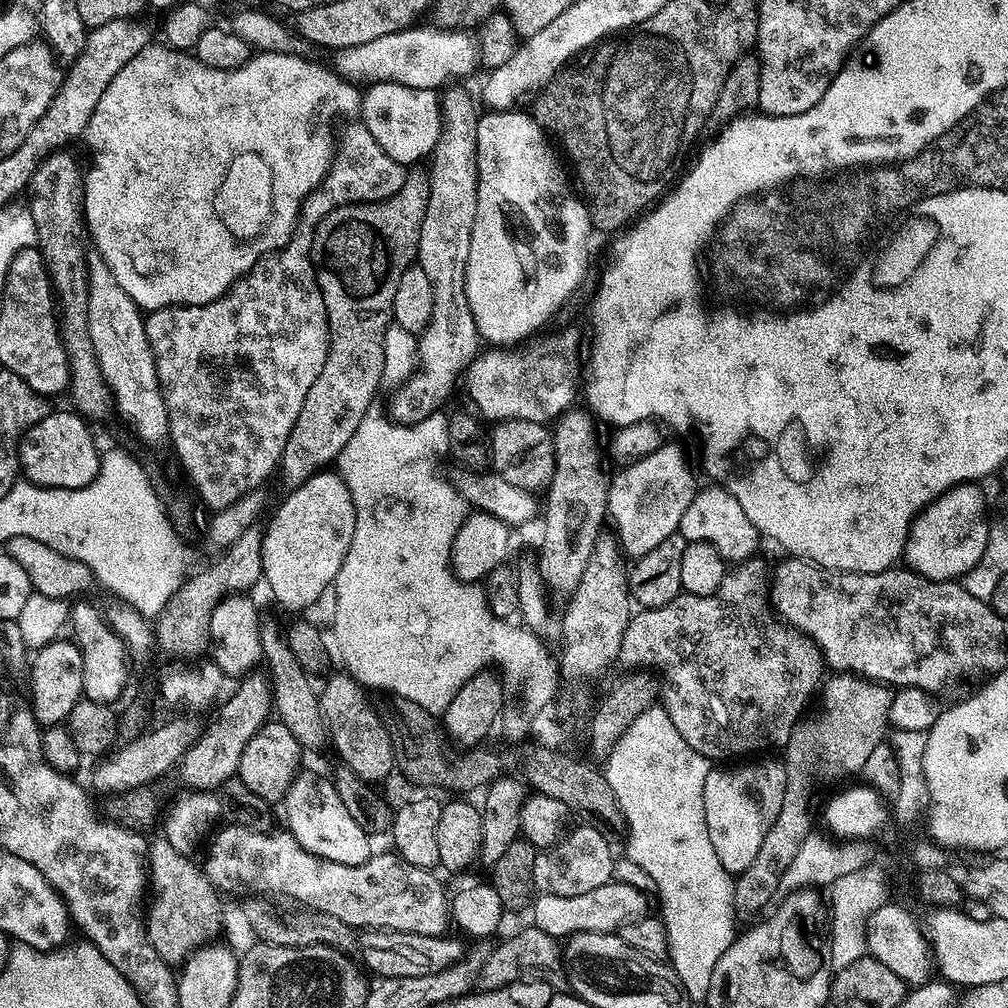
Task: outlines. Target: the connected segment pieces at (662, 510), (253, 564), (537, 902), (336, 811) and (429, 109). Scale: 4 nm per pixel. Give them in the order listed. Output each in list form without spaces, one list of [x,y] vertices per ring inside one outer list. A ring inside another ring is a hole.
[[[668,442],[661,443],[658,450],[620,471],[616,477],[611,477],[608,485],[607,519],[616,527],[615,539],[623,555],[642,558],[665,538],[679,533],[682,514],[686,514],[686,506],[690,506],[696,496],[698,483],[683,454]]]
[[[259,523],[246,526],[238,539],[225,550],[224,553],[212,562],[208,570],[204,570],[197,576],[189,575],[179,590],[170,600],[164,613],[155,617],[155,637],[159,643],[165,644],[172,652],[181,652],[184,656],[194,656],[210,644],[210,618],[214,614],[214,606],[225,596],[244,594],[257,583],[261,583],[264,567],[262,566],[262,552],[264,531]]]
[[[609,882],[598,886],[598,890],[589,890],[587,894],[574,894],[573,896],[546,896],[537,895],[530,905],[534,924],[546,934],[555,938],[567,938],[576,932],[610,932],[615,933],[630,920],[637,920],[645,911],[644,896],[632,884],[616,884]]]
[[[308,770],[301,771],[295,783],[282,801],[282,809],[288,815],[287,831],[296,834],[304,849],[324,860],[338,862],[342,866],[358,866],[374,855],[374,848],[369,833],[365,832],[354,818],[350,818],[350,810],[346,810],[342,798],[338,798],[338,790],[334,790],[331,779],[327,775],[315,776]],[[300,804],[308,804],[300,812]]]
[[[393,80],[372,82],[367,86],[368,92],[366,88],[359,115],[364,127],[374,134],[374,142],[378,142],[394,162],[405,166],[419,165],[416,163],[423,156],[424,159],[431,157],[444,128],[441,97],[433,89],[402,86]]]

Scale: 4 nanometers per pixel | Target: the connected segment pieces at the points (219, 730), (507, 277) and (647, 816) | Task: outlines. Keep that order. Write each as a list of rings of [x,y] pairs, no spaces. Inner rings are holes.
[[[249,674],[239,681],[232,697],[216,712],[216,717],[204,728],[200,737],[187,749],[182,759],[182,769],[192,782],[192,788],[201,791],[219,790],[226,781],[233,779],[240,771],[242,750],[246,742],[264,724],[269,723],[274,712],[274,689],[269,677]]]
[[[485,111],[481,115],[476,131],[476,217],[470,234],[470,258],[466,262],[466,298],[470,302],[470,310],[474,314],[474,322],[480,331],[481,341],[492,346],[511,346],[528,340],[533,334],[539,333],[545,327],[543,324],[575,294],[576,287],[583,282],[584,273],[588,268],[585,259],[585,241],[593,231],[593,226],[588,220],[588,211],[585,207],[579,206],[577,201],[572,200],[567,187],[564,187],[563,177],[552,162],[556,153],[544,129],[527,111],[516,111]]]
[[[662,706],[647,708],[641,716],[634,718],[622,738],[618,738],[611,752],[607,753],[606,760],[608,765],[603,765],[602,771],[608,779],[610,790],[614,790],[620,813],[624,815],[628,832],[628,856],[652,879],[664,903],[662,919],[668,935],[667,963],[678,974],[678,982],[682,982],[684,995],[689,1001],[707,1001],[711,979],[714,978],[714,966],[718,966],[718,958],[726,954],[734,939],[734,876],[724,869],[722,862],[718,862],[718,854],[714,854],[710,830],[706,830],[706,810],[702,802],[710,762],[689,746],[682,734],[678,734],[670,714]]]

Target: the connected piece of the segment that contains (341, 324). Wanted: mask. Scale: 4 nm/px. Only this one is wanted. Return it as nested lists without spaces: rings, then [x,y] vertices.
[[[412,170],[412,171],[409,171],[409,172],[408,172],[408,177],[407,177],[407,178],[406,178],[406,182],[402,182],[402,190],[398,190],[398,194],[394,194],[394,195],[393,195],[393,196],[391,196],[391,197],[390,197],[390,198],[386,198],[386,199],[385,199],[385,200],[379,200],[379,201],[378,201],[378,203],[377,203],[377,204],[347,204],[347,205],[346,205],[346,206],[344,206],[344,207],[342,207],[342,208],[339,208],[339,209],[338,209],[338,210],[334,210],[334,211],[333,211],[333,212],[331,212],[331,214],[329,214],[329,215],[327,215],[327,216],[326,216],[326,218],[325,218],[325,219],[324,219],[324,221],[322,221],[322,223],[321,223],[321,224],[320,224],[320,227],[319,227],[319,228],[318,228],[318,229],[317,229],[317,233],[318,233],[318,234],[319,234],[319,235],[320,235],[320,238],[318,238],[318,244],[322,244],[322,242],[324,242],[324,240],[326,240],[326,238],[328,238],[328,236],[332,236],[332,234],[330,234],[330,230],[332,230],[332,228],[334,228],[334,226],[336,226],[336,224],[338,224],[338,222],[340,222],[340,220],[344,220],[344,218],[352,218],[352,216],[354,216],[354,218],[358,218],[358,220],[364,220],[364,222],[370,222],[370,224],[374,224],[374,226],[376,226],[376,228],[378,228],[378,230],[380,230],[380,232],[382,232],[382,234],[384,234],[384,236],[386,236],[386,240],[388,240],[388,244],[390,244],[390,248],[392,248],[392,264],[394,264],[394,266],[392,266],[392,270],[390,270],[390,278],[398,278],[398,279],[399,279],[399,280],[388,280],[388,284],[386,284],[386,286],[384,286],[384,288],[380,288],[380,292],[376,292],[376,296],[374,296],[374,298],[370,298],[370,300],[364,300],[364,302],[354,302],[354,300],[352,300],[352,298],[348,298],[348,296],[346,296],[346,298],[344,298],[344,290],[342,290],[342,286],[340,286],[340,282],[338,282],[338,280],[334,280],[334,276],[330,276],[330,272],[324,272],[324,270],[322,270],[322,274],[316,274],[316,281],[317,281],[317,282],[318,282],[318,286],[319,286],[319,287],[320,287],[320,293],[321,293],[321,294],[322,294],[322,298],[323,298],[323,299],[324,299],[324,305],[325,305],[325,306],[326,306],[326,318],[327,318],[327,319],[328,319],[328,357],[327,357],[327,358],[326,358],[326,362],[325,362],[325,363],[324,363],[324,365],[323,365],[323,366],[322,366],[322,374],[318,374],[318,378],[317,378],[317,380],[315,380],[315,381],[314,381],[314,386],[310,386],[310,391],[309,391],[309,392],[308,392],[308,393],[306,393],[306,402],[302,402],[302,410],[301,410],[301,412],[299,412],[299,413],[298,413],[298,422],[294,422],[294,430],[290,430],[290,438],[286,438],[286,446],[285,446],[285,447],[284,447],[284,449],[283,449],[283,450],[282,450],[282,454],[281,454],[281,455],[280,455],[280,463],[279,463],[279,465],[278,465],[278,477],[279,477],[279,476],[280,476],[280,484],[281,484],[281,486],[282,486],[282,487],[284,487],[284,490],[291,490],[291,489],[294,489],[294,488],[297,488],[297,487],[298,487],[298,486],[302,486],[302,485],[303,485],[303,484],[304,484],[304,483],[306,483],[306,481],[308,481],[308,479],[309,479],[309,478],[310,478],[310,477],[311,477],[311,476],[314,476],[314,475],[316,475],[316,473],[317,473],[317,472],[319,472],[319,471],[321,471],[321,470],[324,470],[324,469],[327,469],[327,468],[328,468],[328,467],[329,467],[329,465],[331,465],[331,464],[332,464],[332,463],[333,463],[333,462],[334,462],[334,461],[336,461],[336,459],[337,459],[337,458],[338,458],[338,457],[339,457],[339,456],[340,456],[340,455],[341,455],[341,454],[342,454],[342,446],[346,446],[346,442],[350,442],[350,437],[351,437],[351,436],[352,436],[352,435],[354,435],[354,430],[358,430],[358,422],[362,422],[362,418],[366,418],[366,414],[367,414],[367,413],[368,413],[368,407],[370,407],[370,405],[371,405],[371,404],[373,404],[373,402],[374,402],[374,401],[375,401],[375,400],[376,400],[376,399],[377,399],[377,397],[376,397],[376,391],[378,391],[378,390],[379,390],[379,388],[380,388],[380,384],[381,384],[381,385],[382,385],[382,381],[383,381],[383,380],[384,380],[384,330],[385,330],[385,328],[387,328],[387,327],[388,327],[388,325],[389,325],[389,323],[390,323],[390,321],[391,321],[391,320],[392,320],[392,319],[393,319],[393,315],[392,315],[392,303],[393,303],[393,302],[394,302],[394,294],[395,294],[395,293],[396,293],[396,291],[397,291],[397,290],[398,290],[398,282],[399,282],[399,281],[400,281],[400,279],[401,279],[401,278],[402,278],[402,274],[403,274],[403,273],[404,273],[404,271],[405,271],[405,270],[406,270],[406,269],[407,269],[407,268],[411,268],[411,267],[413,267],[413,264],[414,264],[414,261],[415,261],[415,260],[416,260],[416,259],[417,259],[417,255],[416,255],[416,247],[417,247],[417,246],[418,246],[418,238],[419,238],[419,237],[420,237],[420,227],[421,227],[421,226],[422,226],[422,218],[423,218],[423,217],[424,217],[424,215],[425,215],[425,214],[426,214],[426,206],[427,206],[427,205],[428,205],[428,199],[429,199],[429,198],[430,198],[430,182],[429,182],[429,181],[428,181],[428,172],[427,172],[427,171],[424,171],[424,170],[422,170],[422,172],[416,172],[416,171],[420,171],[420,170]]]

